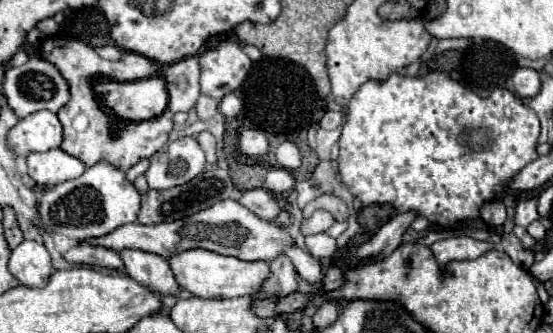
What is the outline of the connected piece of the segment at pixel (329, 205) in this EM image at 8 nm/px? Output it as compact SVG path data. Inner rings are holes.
M320 195L320 197L314 199L312 203L308 203L308 205L304 207L304 217L310 217L310 213L316 211L316 209L324 209L324 211L332 213L336 221L346 221L346 219L348 219L348 207L346 207L346 203L344 203L340 197L336 197L336 195Z

